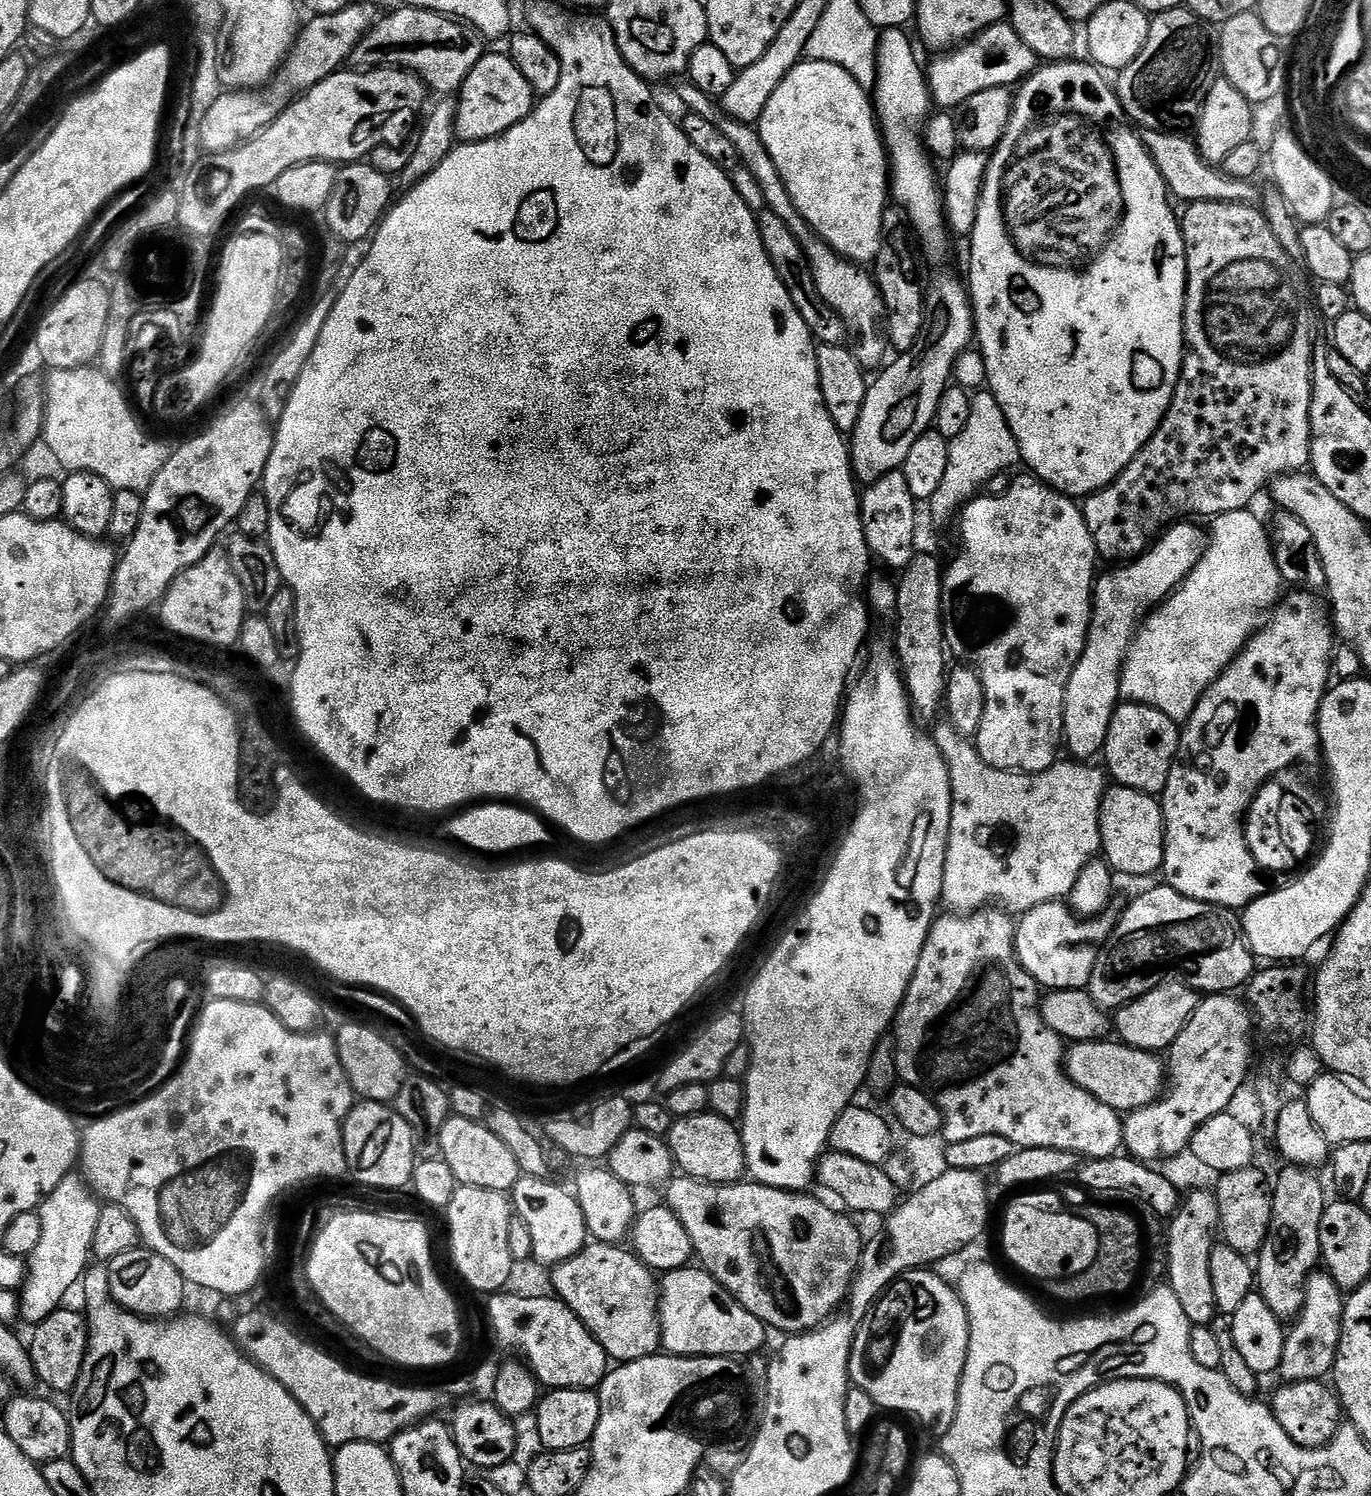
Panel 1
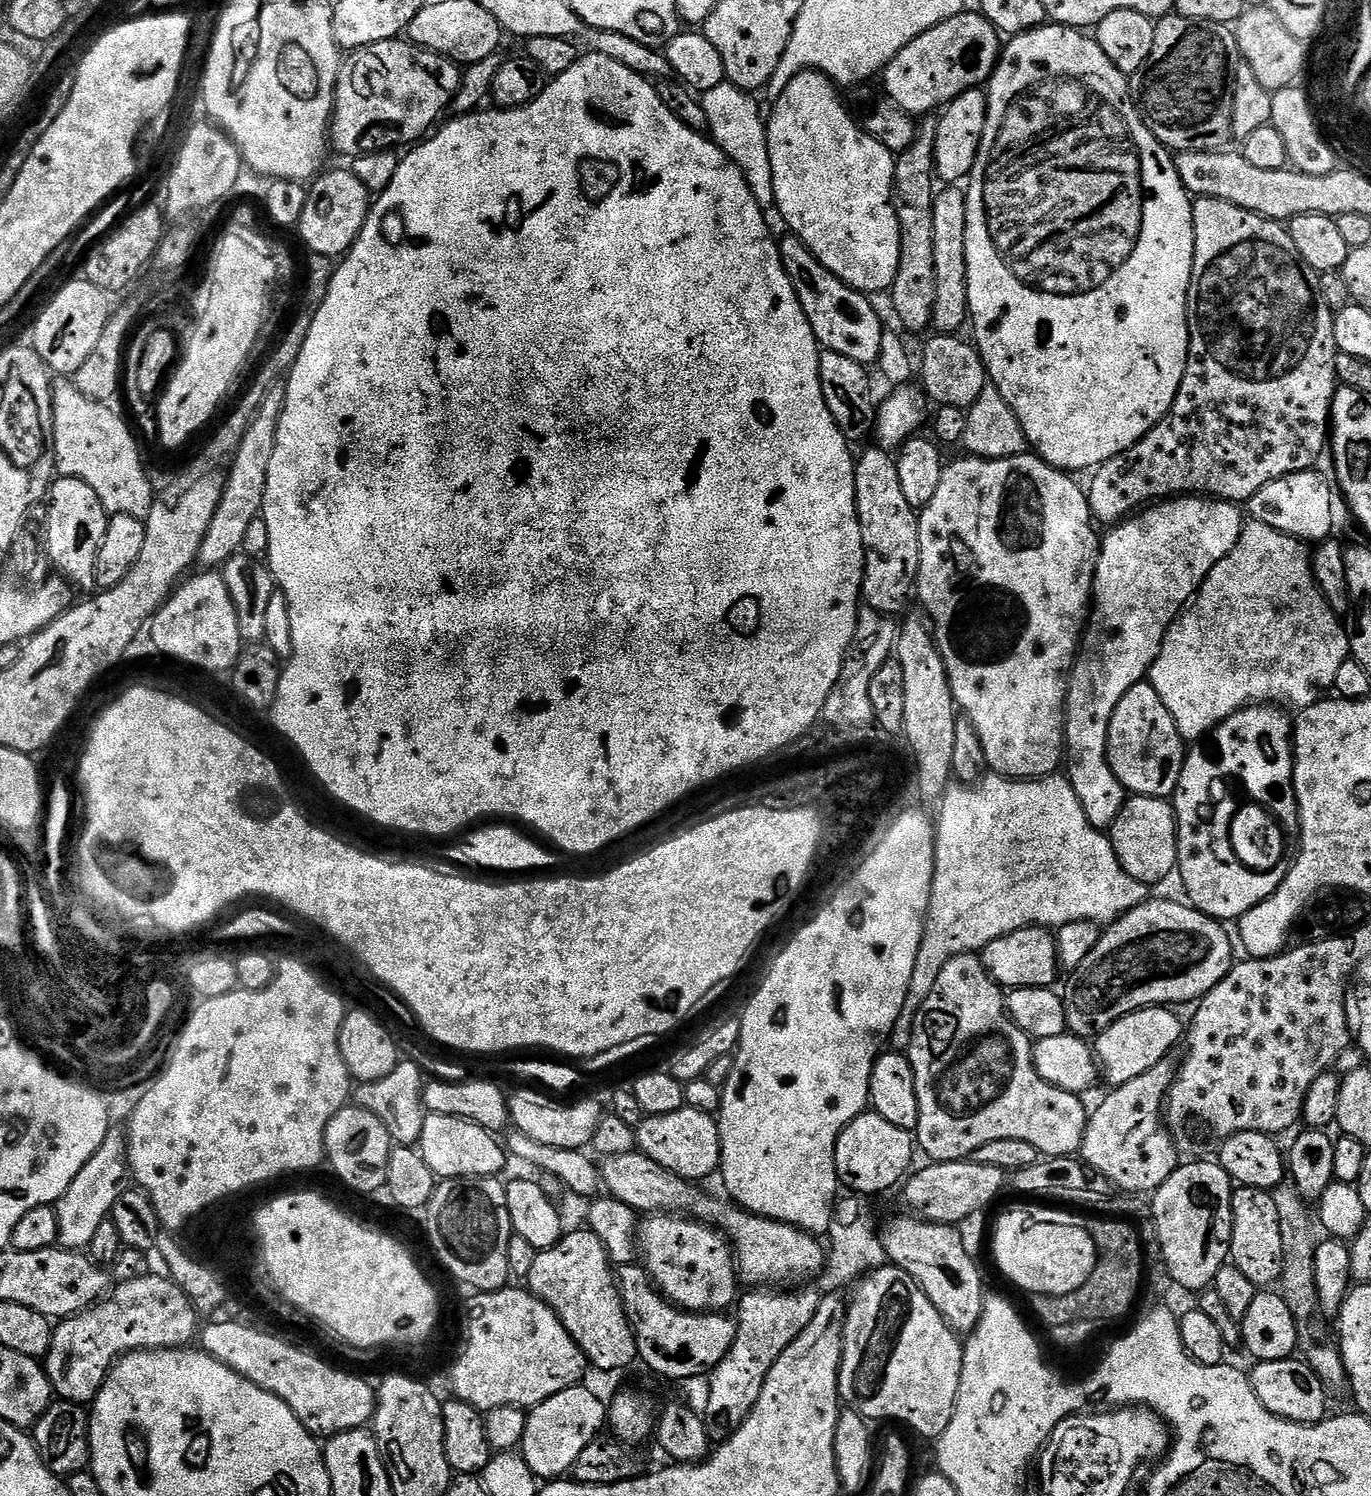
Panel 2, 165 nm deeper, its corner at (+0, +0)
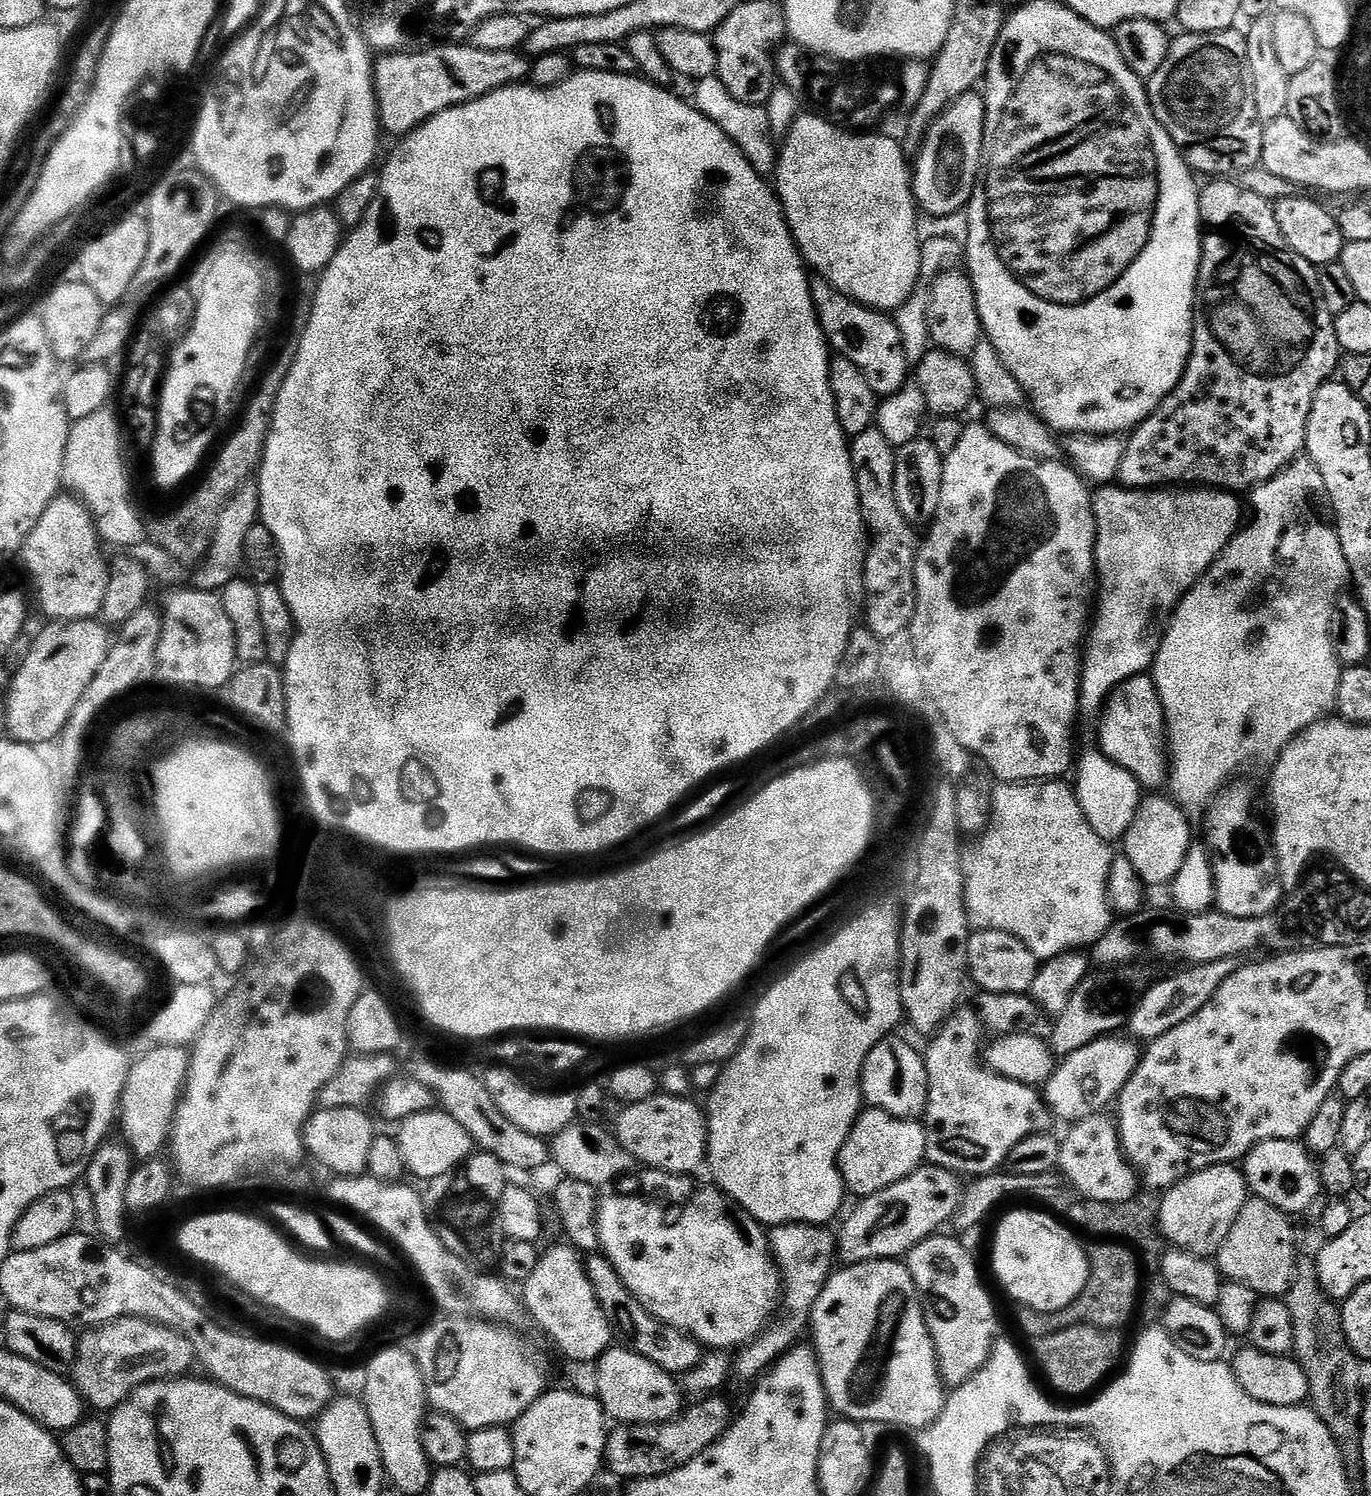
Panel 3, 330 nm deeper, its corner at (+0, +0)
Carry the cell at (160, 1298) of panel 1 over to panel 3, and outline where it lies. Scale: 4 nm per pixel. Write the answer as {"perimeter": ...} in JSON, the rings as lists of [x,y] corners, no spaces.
{"perimeter":[[[127,1316],[109,1324],[102,1324],[99,1328],[89,1328],[79,1337],[76,1345],[76,1364],[72,1367],[70,1379],[80,1392],[85,1405],[89,1409],[97,1408],[100,1414],[111,1413],[113,1408],[127,1398],[136,1388],[144,1384],[153,1384],[155,1380],[170,1380],[180,1378],[196,1360],[196,1352],[190,1342],[181,1332],[173,1328],[163,1328],[152,1320],[143,1320],[137,1316]]]}

